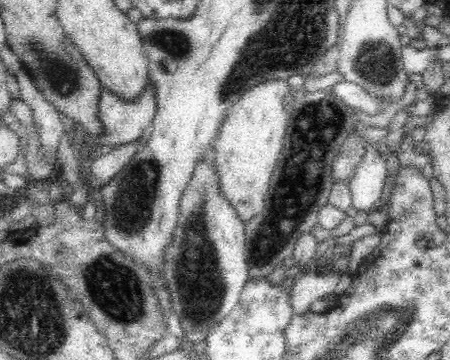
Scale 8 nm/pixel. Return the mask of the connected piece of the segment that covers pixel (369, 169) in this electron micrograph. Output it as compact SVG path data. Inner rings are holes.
M375 144L366 148L364 158L349 184L351 206L358 212L370 211L381 198L386 178L386 162Z

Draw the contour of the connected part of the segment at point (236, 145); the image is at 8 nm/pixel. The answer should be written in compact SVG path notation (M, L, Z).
M284 79L266 81L250 88L221 124L212 144L212 161L218 173L222 199L232 205L244 226L264 210L265 196L283 144L292 91Z

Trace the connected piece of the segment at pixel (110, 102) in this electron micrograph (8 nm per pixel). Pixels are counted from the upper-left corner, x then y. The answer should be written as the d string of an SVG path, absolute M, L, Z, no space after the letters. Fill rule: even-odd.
M152 83L148 84L146 90L132 104L125 102L120 97L116 97L114 93L106 91L106 89L101 92L98 101L97 116L99 123L102 123L102 132L98 132L98 136L89 136L92 139L92 143L86 142L88 148L91 147L93 150L96 150L97 148L109 147L111 151L116 147L144 138L151 130L151 124L157 110Z

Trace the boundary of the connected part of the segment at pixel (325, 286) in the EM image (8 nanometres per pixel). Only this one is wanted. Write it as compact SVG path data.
M312 269L296 274L291 288L291 303L295 314L308 312L310 304L315 300L332 297L339 278L339 273L325 275Z

